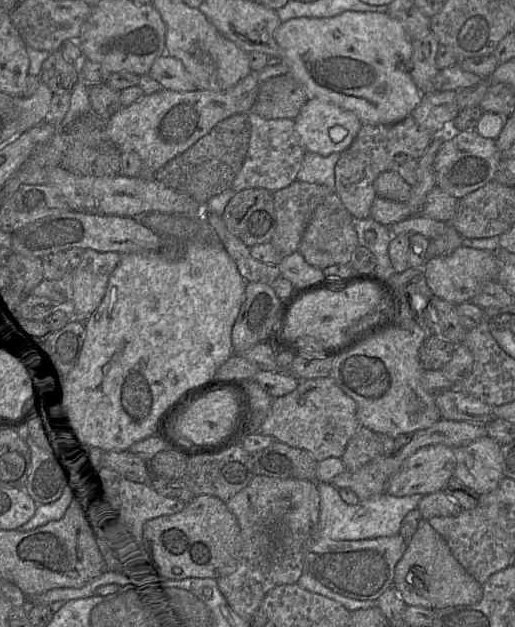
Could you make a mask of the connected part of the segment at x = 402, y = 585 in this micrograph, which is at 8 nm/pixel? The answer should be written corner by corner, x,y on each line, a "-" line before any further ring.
427,520
420,523
416,533
407,542
404,555
395,567
393,587
407,606
422,606
433,610
475,604
483,595
482,585
463,568
448,543

